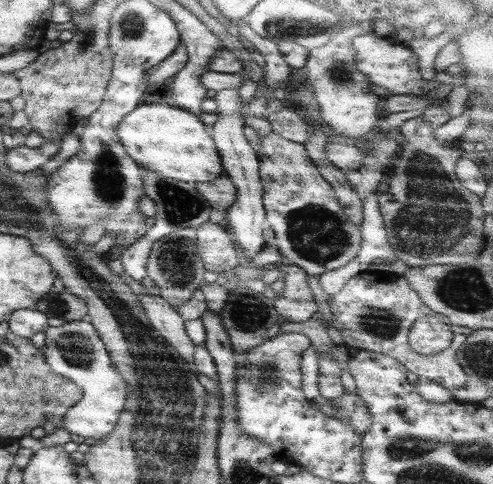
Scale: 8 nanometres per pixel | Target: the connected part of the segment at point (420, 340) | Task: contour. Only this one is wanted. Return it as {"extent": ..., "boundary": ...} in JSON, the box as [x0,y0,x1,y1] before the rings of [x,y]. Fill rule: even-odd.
{"extent":[407,314,451,356],"boundary":[[[429,314],[413,321],[408,330],[407,343],[415,353],[429,356],[447,348],[451,338],[449,322]]]}

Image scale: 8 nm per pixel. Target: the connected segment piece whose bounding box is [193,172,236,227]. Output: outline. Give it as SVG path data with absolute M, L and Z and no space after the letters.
M225 172L207 182L193 183L199 195L211 206L208 221L225 226L226 210L235 202L235 185Z

